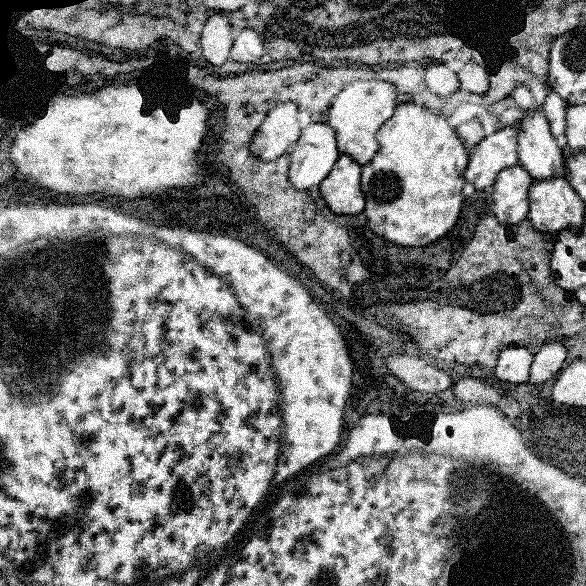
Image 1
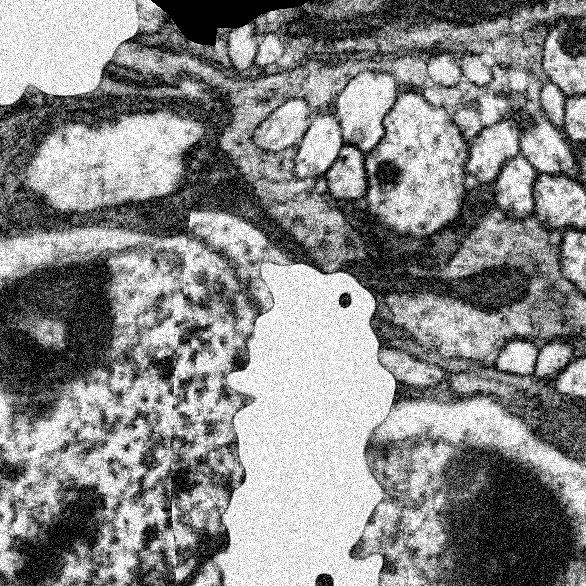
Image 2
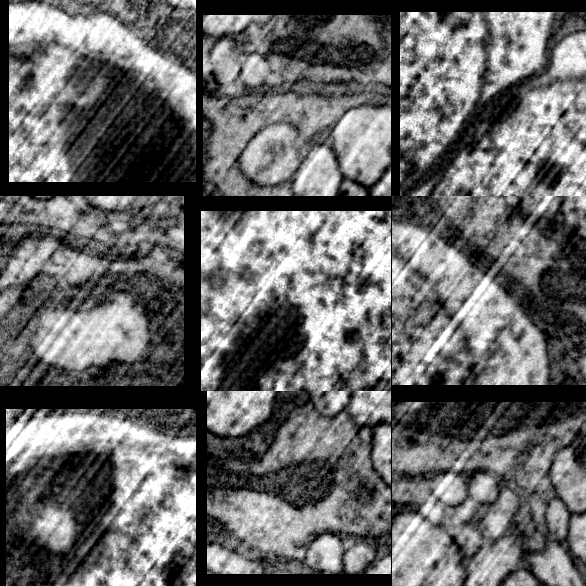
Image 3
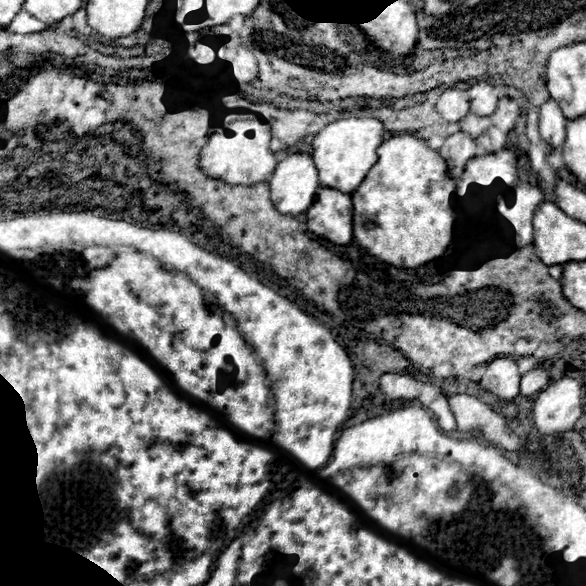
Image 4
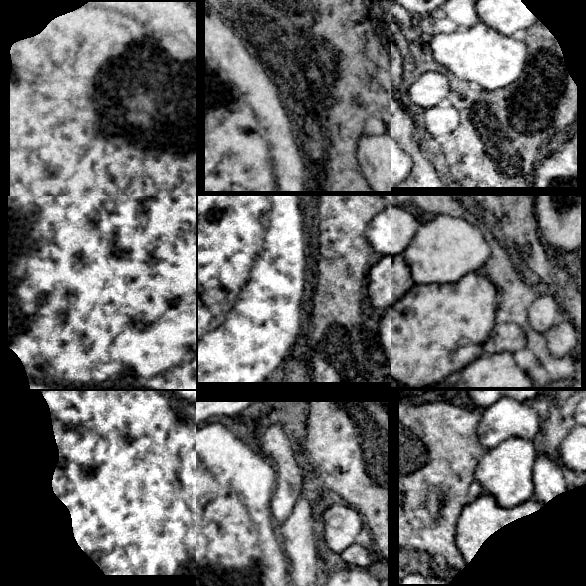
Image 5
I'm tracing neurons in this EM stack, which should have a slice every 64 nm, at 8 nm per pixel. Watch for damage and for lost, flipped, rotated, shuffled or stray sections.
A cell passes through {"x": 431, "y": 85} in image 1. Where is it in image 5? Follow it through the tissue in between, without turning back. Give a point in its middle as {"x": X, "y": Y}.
{"x": 542, "y": 317}

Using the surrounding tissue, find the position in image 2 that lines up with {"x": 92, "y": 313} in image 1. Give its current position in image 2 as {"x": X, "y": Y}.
{"x": 94, "y": 330}

